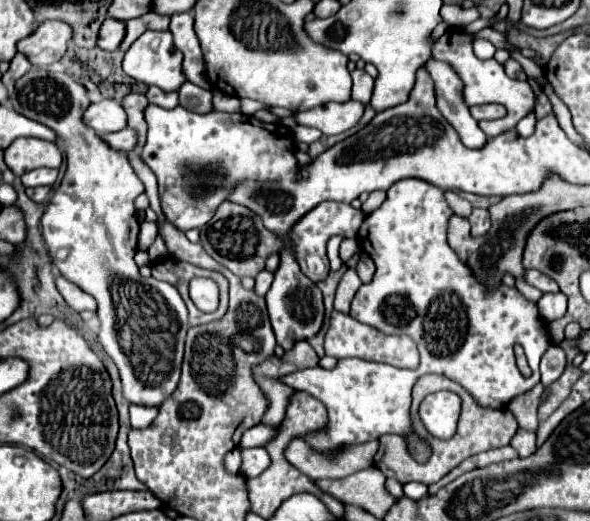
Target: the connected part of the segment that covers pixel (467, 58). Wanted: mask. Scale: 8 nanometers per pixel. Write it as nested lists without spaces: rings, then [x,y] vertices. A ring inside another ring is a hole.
[[[448,28],[446,34],[440,36],[434,42],[434,46],[432,46],[432,58],[450,64],[454,68],[454,72],[460,74],[460,80],[464,84],[462,96],[464,96],[466,106],[474,106],[474,104],[480,104],[480,102],[500,102],[500,104],[506,106],[508,114],[504,118],[490,120],[490,122],[480,122],[482,132],[488,138],[494,138],[498,134],[514,130],[516,124],[524,116],[528,116],[530,112],[534,112],[536,94],[534,94],[534,90],[532,90],[532,86],[528,82],[520,82],[520,80],[508,78],[506,72],[504,72],[504,66],[498,64],[496,60],[480,60],[480,58],[476,58],[476,54],[472,52],[472,42],[474,42],[474,34],[464,32],[460,28]]]

